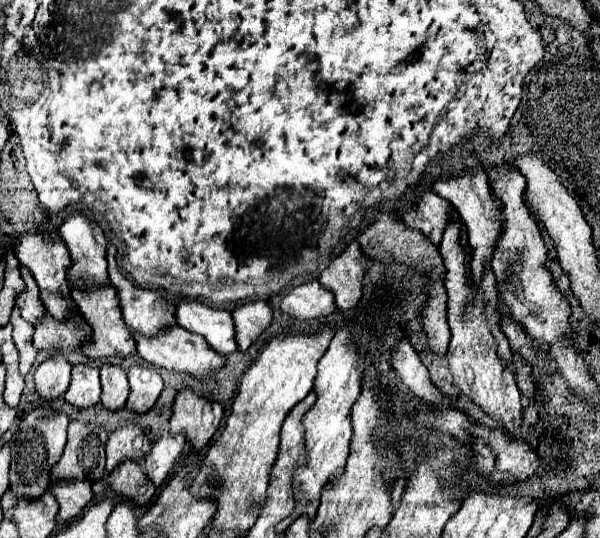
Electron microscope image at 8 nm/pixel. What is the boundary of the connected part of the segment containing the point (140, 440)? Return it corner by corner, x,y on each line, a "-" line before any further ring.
127,424
125,428
115,430
107,440
107,468
105,474
111,474
121,462
133,460
141,462
151,450
151,442
141,432
139,426

